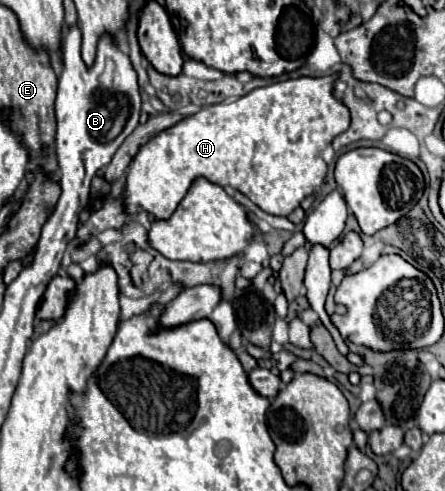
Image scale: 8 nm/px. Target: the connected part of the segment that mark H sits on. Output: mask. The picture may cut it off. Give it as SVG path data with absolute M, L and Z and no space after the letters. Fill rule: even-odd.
M338 74L320 78L300 76L256 88L234 102L204 106L176 126L150 138L150 142L144 144L132 158L130 172L126 176L126 212L132 216L140 210L146 210L150 218L166 220L172 216L172 212L188 192L190 184L198 176L204 176L214 184L240 190L268 214L288 216L294 208L300 206L306 196L314 194L314 190L324 182L328 166L322 158L322 152L338 134L342 134L350 126L348 108L334 96L336 78Z

